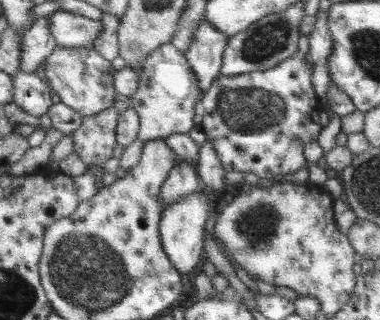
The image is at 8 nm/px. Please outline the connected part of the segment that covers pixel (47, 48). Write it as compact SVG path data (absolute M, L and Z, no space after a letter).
M50 16L36 19L23 37L20 69L37 73L39 65L59 47L59 42L51 33Z

